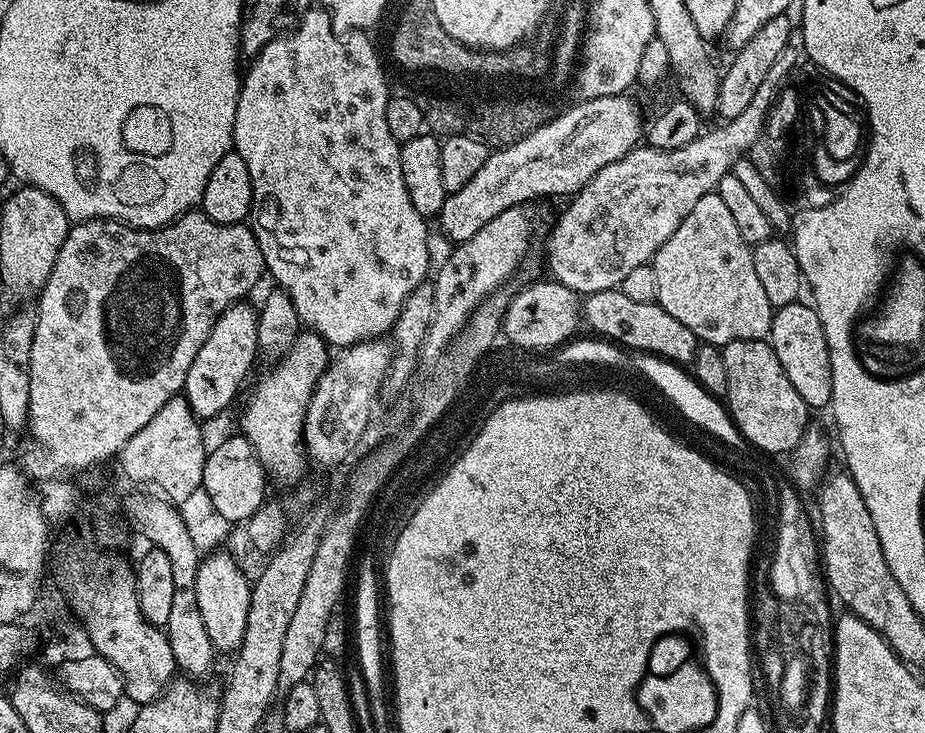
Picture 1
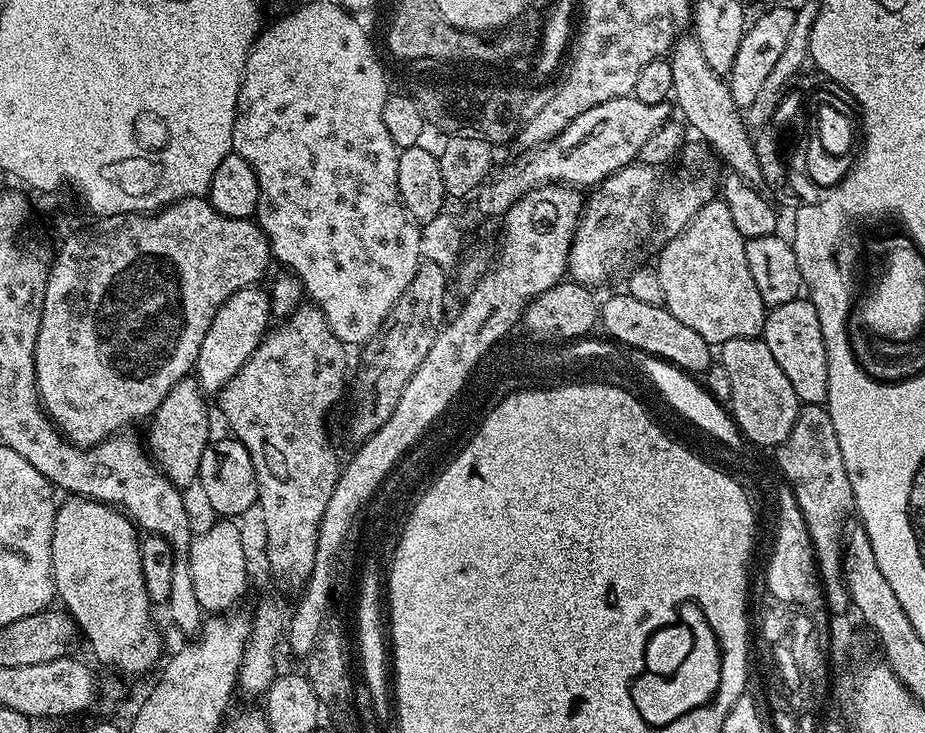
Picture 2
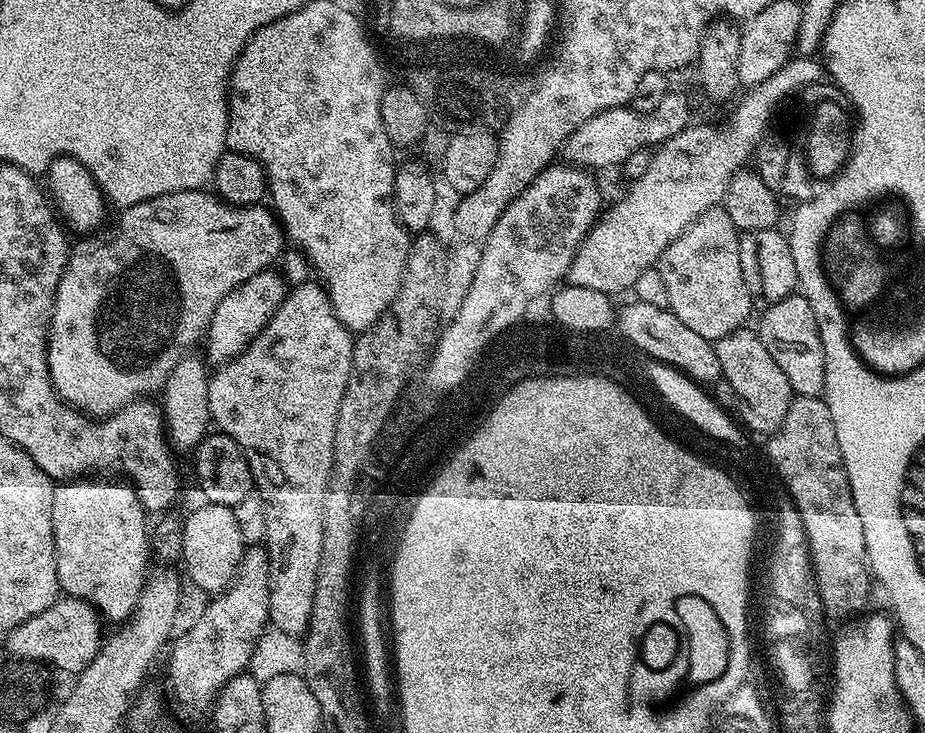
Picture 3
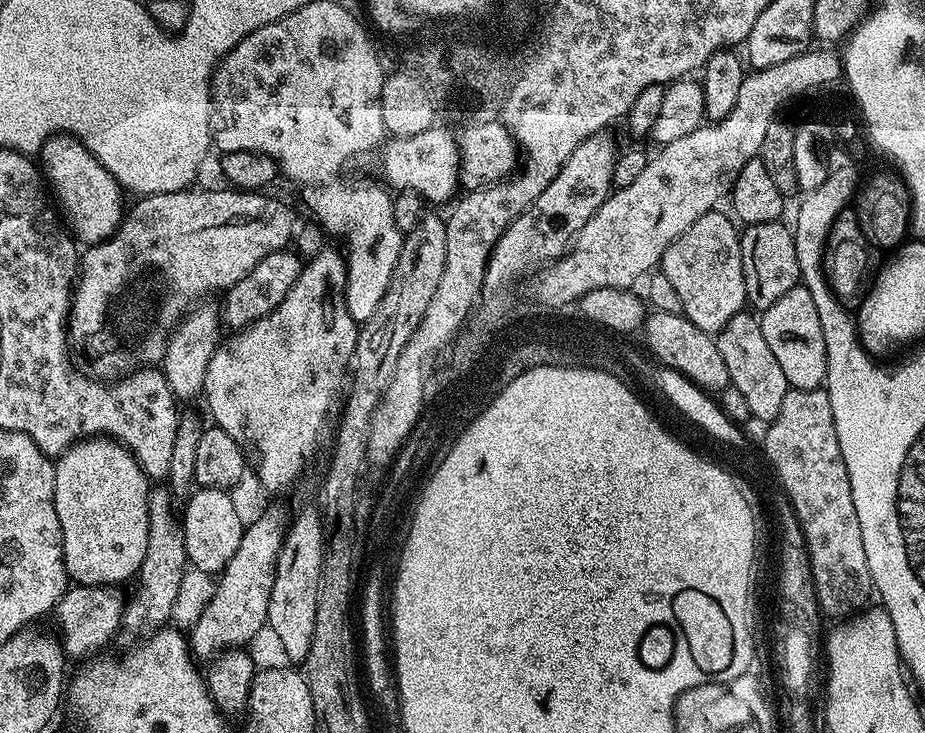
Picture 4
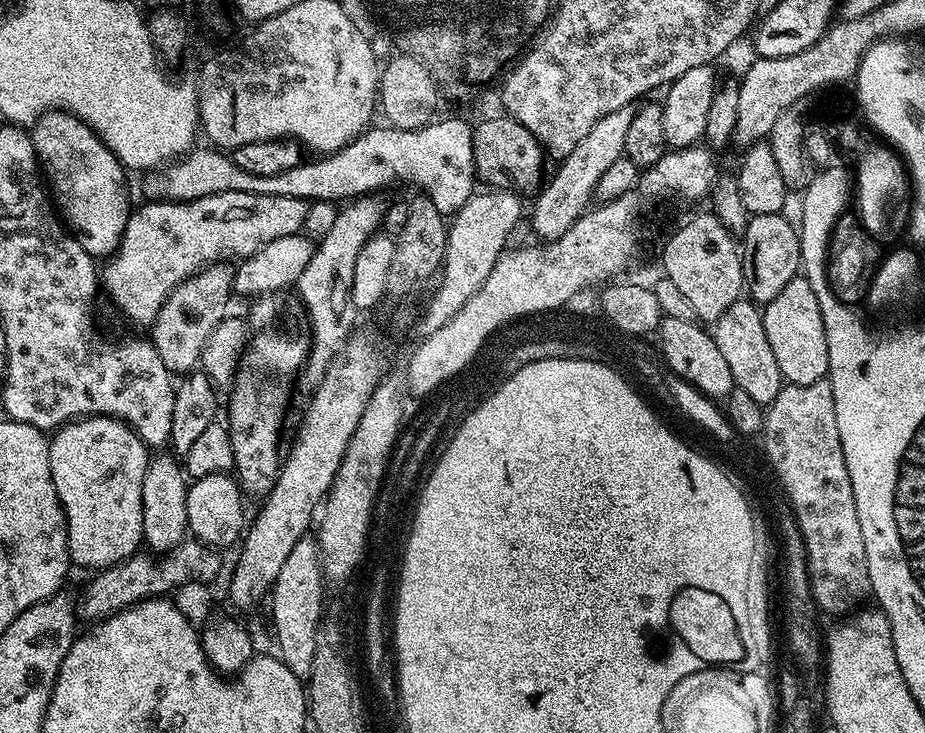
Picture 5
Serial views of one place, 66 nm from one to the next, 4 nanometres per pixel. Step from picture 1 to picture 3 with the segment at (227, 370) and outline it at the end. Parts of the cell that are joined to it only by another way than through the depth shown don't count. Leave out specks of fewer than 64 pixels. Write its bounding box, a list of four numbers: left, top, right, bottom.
[202,270,285,366]

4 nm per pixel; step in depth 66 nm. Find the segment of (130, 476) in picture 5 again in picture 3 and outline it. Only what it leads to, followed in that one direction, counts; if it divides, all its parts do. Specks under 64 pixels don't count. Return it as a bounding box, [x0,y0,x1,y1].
[52,478,150,622]

